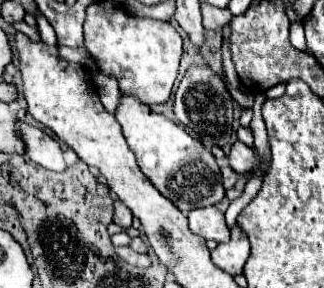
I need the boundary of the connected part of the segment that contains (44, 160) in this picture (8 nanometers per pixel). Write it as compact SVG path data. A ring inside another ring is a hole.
M16 121L16 129L18 135L24 141L24 155L28 155L32 161L36 161L38 165L52 169L52 171L64 171L66 163L62 159L62 151L56 139L52 139L50 135L46 135L44 131L24 123L24 121Z

